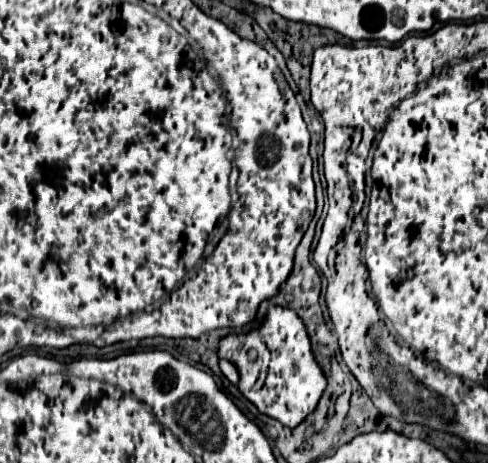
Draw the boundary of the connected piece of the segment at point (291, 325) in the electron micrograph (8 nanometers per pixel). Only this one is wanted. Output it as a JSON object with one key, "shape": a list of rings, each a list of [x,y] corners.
{"shape":[[[270,308],[262,328],[246,336],[246,350],[256,350],[258,360],[248,362],[240,358],[240,392],[262,414],[280,420],[288,428],[298,426],[316,408],[326,388],[324,374],[312,356],[310,338],[298,314],[288,308]]]}

